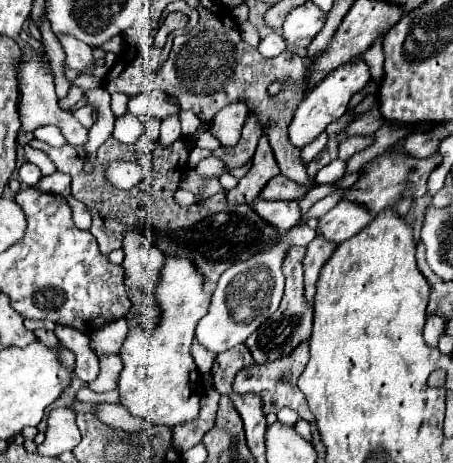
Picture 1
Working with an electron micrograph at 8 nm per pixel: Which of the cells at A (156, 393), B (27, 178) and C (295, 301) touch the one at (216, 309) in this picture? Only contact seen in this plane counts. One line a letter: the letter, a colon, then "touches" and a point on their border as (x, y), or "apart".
A: touches (204, 316)
B: apart
C: touches (282, 292)

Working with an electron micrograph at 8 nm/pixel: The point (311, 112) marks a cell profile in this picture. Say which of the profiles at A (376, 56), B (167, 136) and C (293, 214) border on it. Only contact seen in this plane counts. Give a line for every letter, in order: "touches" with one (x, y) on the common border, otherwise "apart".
A: touches (367, 66)
B: apart
C: apart

